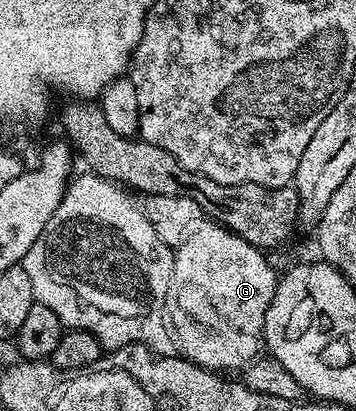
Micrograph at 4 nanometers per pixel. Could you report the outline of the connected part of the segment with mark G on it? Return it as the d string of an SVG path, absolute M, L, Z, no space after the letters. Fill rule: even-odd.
M204 219L189 227L188 233L174 250L175 262L171 274L171 286L167 292L169 325L177 342L178 352L194 365L212 371L236 369L242 371L260 356L264 348L263 324L265 311L275 294L277 272L266 261L264 250L251 245L231 232L226 225Z

